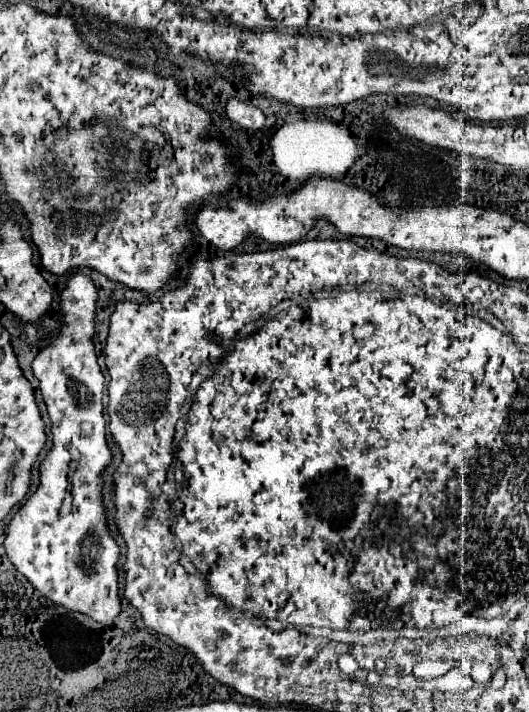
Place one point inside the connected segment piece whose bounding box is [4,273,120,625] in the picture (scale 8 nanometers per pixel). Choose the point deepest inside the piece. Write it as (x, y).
(60, 540)

